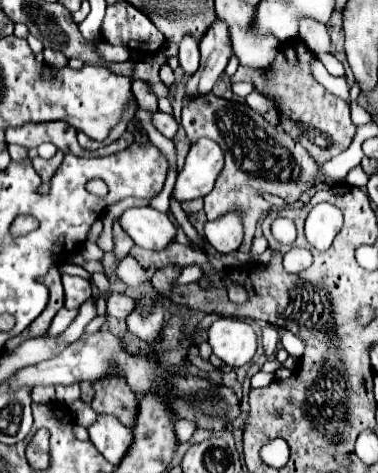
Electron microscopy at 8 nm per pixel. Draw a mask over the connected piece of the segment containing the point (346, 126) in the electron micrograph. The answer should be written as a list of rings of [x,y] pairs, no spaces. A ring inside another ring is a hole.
[[[291,39],[289,43],[283,43],[279,47],[275,61],[265,75],[263,71],[251,71],[249,67],[239,65],[237,73],[231,77],[231,83],[239,83],[239,81],[253,83],[253,87],[257,87],[259,93],[273,99],[273,103],[279,109],[279,127],[295,141],[301,141],[317,165],[323,165],[325,161],[337,157],[351,145],[355,135],[355,125],[349,115],[349,105],[343,99],[329,93],[313,77],[311,63],[315,59],[317,57],[313,55],[313,51],[307,49],[307,45],[301,39]],[[305,107],[313,107],[313,109],[307,109],[305,115]]]

